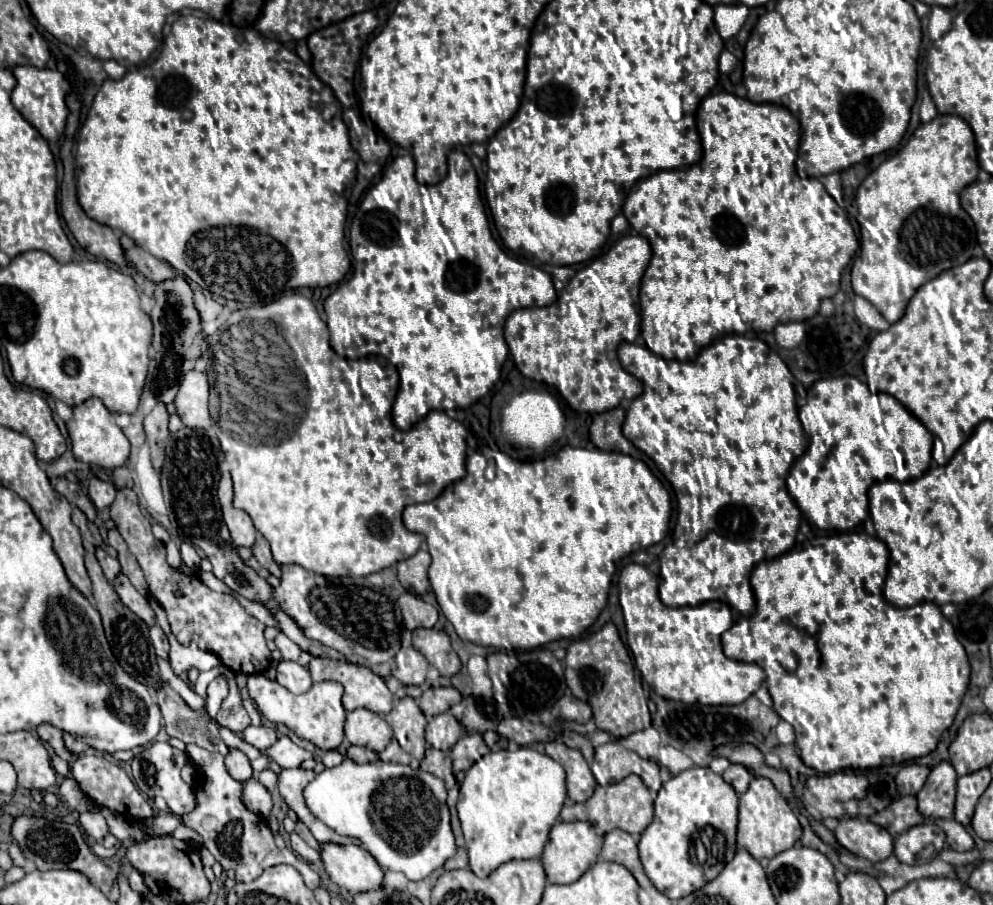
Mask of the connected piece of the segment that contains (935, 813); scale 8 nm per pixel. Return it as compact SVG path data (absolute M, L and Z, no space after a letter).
M940 762L934 766L918 794L920 812L932 818L952 818L956 802L956 780L958 774L950 762Z

